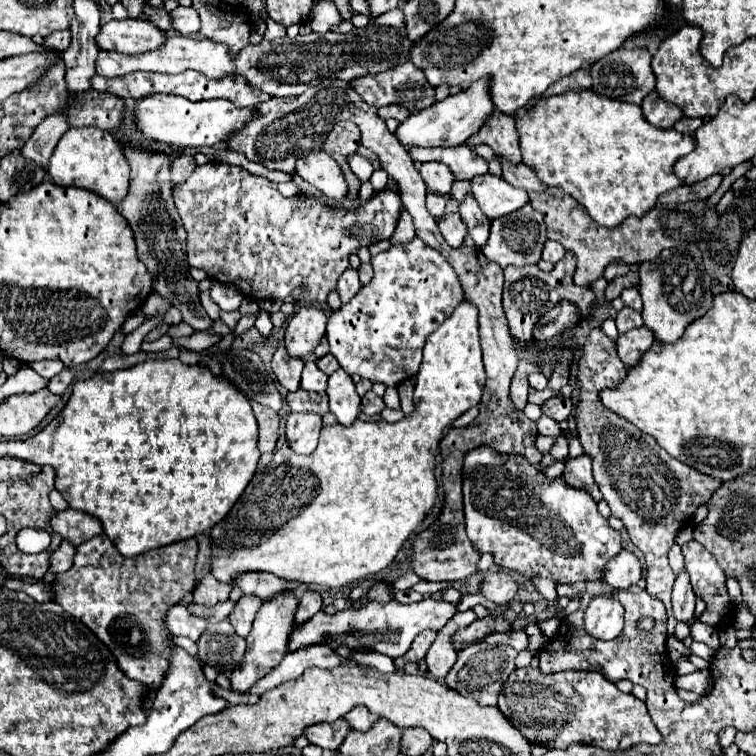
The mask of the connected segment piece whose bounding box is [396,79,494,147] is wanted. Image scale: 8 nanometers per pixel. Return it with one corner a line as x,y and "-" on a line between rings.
480,79
468,89
446,97
444,101
424,109
416,115
410,115
404,123
400,123
396,137
404,147
420,145
420,147
452,147
466,143
468,137
478,133
478,129
486,123
488,115
494,111
494,103
490,97
490,81

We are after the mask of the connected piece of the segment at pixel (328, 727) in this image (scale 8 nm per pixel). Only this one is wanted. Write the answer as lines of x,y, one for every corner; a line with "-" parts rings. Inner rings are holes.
344,719
332,721
332,723
318,723
318,725
310,725
304,729
304,737
312,743
318,745
322,749
338,749
346,737
346,733
350,731
350,727
346,725

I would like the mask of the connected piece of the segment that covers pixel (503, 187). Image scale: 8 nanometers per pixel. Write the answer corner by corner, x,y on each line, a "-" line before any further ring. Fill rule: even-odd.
490,173
472,179
472,195
490,221
504,217
528,203
528,193
524,189
516,189
502,177

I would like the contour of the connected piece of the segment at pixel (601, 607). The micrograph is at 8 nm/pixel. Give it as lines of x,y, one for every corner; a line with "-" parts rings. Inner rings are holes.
612,596
593,597
584,613
584,629
596,639
616,639
624,627
624,608

